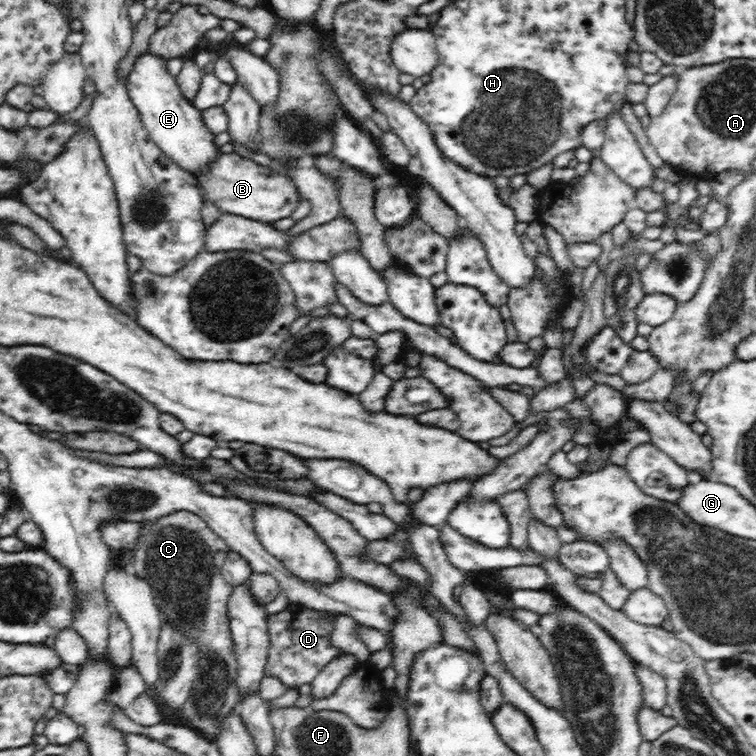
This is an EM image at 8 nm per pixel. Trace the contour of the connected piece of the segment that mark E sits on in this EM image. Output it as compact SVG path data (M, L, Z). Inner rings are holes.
M148 51L138 56L127 77L126 89L152 143L156 143L163 154L186 173L203 173L220 154L220 149L214 145L215 135L202 120L202 111L182 95L176 78L168 73L166 62L166 59Z

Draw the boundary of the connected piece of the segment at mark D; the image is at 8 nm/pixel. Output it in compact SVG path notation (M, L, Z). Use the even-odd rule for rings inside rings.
M290 603L283 611L280 611L279 613L276 613L274 615L270 615L267 618L267 625L268 625L268 634L270 635L270 650L268 650L268 660L266 662L266 666L264 666L264 673L266 673L266 677L276 677L279 678L282 681L282 684L285 684L290 689L298 689L302 684L311 684L311 682L316 678L316 675L319 672L322 672L322 669L329 664L329 662L332 662L334 659L337 659L341 656L342 652L341 650L338 650L337 648L334 648L329 643L329 634L333 631L334 623L336 614L325 612L325 611L318 611L310 608L306 608L301 605L296 605L293 603Z

